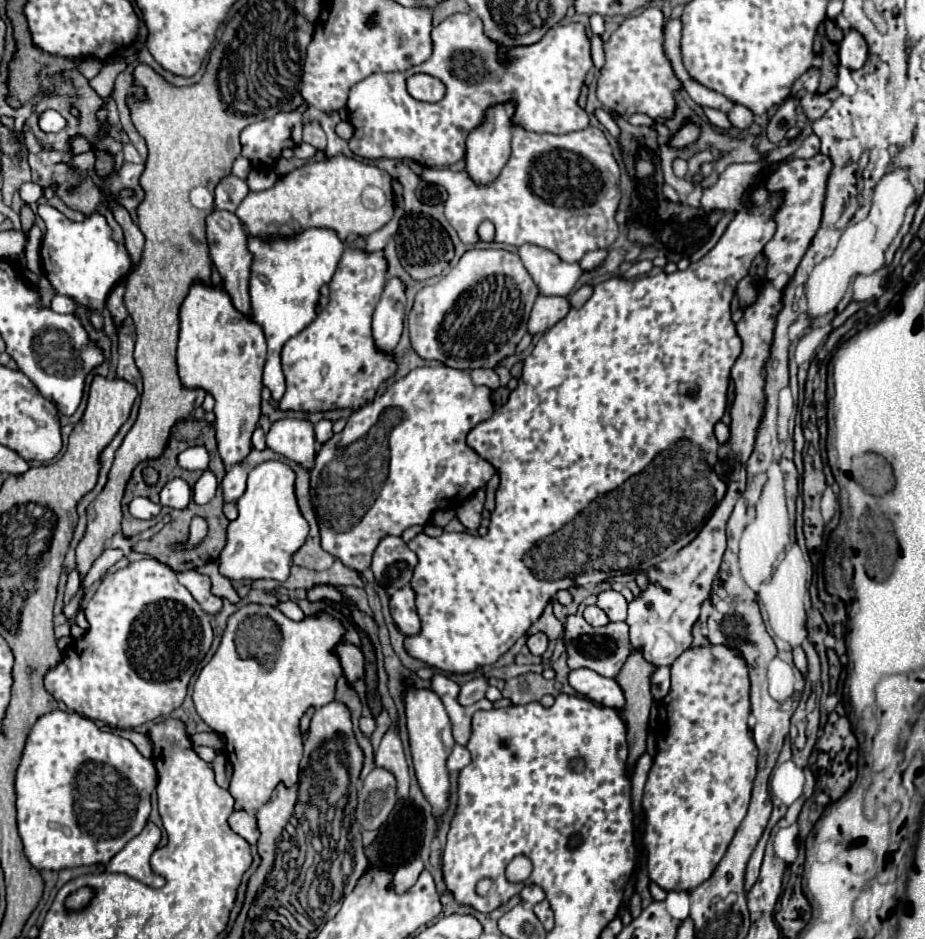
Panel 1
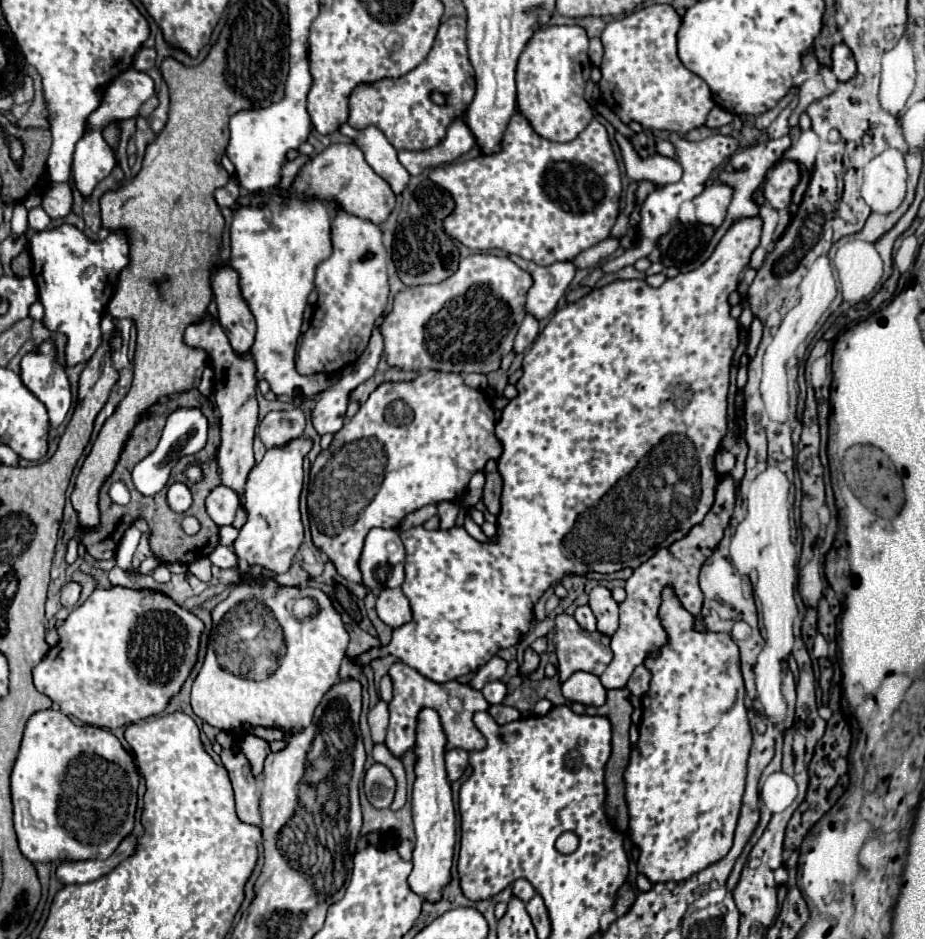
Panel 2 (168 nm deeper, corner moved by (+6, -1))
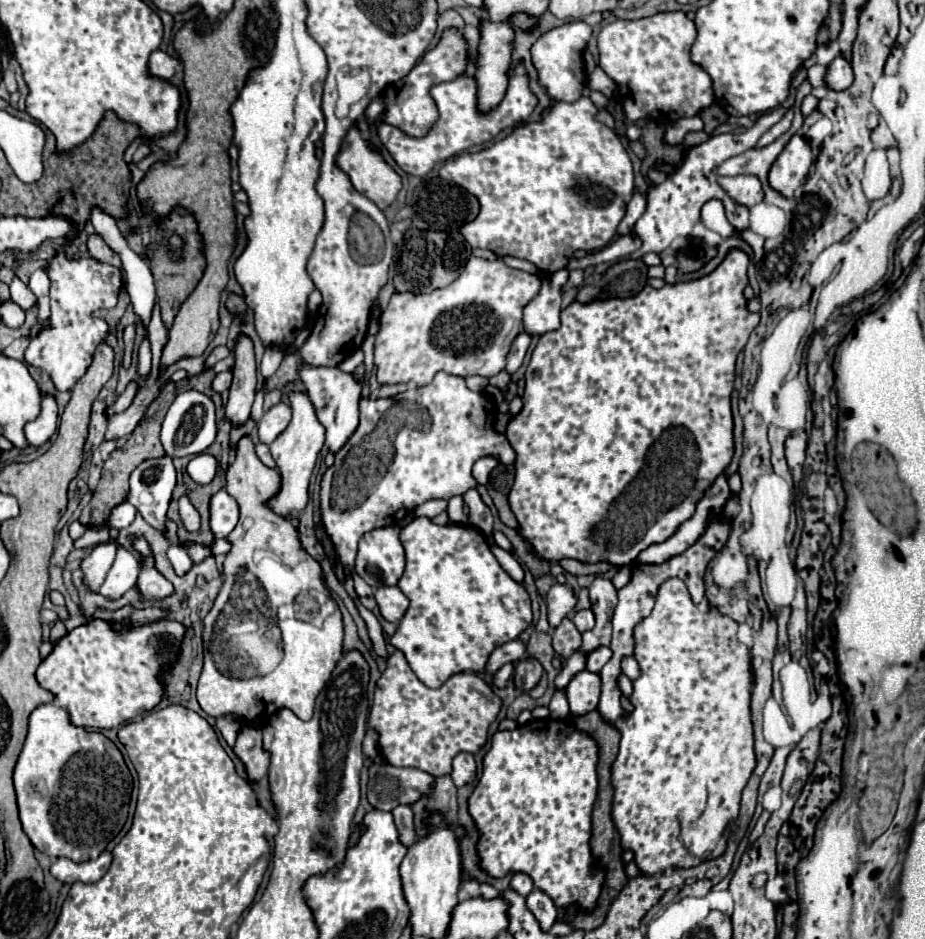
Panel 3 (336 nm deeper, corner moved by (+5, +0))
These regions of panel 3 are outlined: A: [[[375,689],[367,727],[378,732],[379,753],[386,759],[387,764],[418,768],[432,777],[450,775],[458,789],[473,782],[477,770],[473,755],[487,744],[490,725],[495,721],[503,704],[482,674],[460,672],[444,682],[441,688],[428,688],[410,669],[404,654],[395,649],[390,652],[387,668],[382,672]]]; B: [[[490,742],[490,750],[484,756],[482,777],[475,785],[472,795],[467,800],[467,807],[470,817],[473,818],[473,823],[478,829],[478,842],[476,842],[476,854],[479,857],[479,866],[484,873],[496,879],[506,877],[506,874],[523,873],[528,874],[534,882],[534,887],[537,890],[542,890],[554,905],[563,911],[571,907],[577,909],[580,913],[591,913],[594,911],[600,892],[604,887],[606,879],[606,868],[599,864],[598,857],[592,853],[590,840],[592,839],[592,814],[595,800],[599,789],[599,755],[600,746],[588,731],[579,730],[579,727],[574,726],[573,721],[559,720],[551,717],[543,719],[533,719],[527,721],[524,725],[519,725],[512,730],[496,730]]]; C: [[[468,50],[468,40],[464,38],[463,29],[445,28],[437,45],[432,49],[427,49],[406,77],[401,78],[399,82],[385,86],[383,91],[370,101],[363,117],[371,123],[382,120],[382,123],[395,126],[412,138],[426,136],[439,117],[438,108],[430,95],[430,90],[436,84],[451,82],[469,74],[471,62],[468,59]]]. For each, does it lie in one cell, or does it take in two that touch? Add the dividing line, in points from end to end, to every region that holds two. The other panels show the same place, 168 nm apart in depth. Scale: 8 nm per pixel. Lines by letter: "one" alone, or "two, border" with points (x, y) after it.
A: two, border (472, 755), (467, 751), (460, 751), (451, 761), (450, 774)
B: one
C: one

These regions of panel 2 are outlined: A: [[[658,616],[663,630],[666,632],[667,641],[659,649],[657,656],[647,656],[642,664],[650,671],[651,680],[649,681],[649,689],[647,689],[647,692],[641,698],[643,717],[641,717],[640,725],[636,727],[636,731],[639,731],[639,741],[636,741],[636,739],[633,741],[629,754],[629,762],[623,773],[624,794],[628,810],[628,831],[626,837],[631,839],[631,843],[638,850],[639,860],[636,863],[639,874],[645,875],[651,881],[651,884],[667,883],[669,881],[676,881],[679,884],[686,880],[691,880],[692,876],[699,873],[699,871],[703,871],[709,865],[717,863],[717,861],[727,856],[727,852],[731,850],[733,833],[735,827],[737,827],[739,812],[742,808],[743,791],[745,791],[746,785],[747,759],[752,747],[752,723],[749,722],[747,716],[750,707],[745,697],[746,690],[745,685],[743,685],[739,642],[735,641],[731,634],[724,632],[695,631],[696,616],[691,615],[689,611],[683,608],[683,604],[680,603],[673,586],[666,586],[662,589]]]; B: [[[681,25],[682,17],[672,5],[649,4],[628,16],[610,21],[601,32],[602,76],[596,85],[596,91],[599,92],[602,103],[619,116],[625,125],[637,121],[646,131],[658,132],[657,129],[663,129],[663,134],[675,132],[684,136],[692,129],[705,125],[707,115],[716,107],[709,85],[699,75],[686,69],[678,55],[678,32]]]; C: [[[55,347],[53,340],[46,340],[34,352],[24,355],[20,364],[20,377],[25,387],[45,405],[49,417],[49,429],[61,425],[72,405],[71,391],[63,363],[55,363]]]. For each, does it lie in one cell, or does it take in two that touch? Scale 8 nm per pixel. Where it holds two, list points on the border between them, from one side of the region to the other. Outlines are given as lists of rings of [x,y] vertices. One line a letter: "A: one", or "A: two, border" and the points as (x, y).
A: one
B: one
C: one

